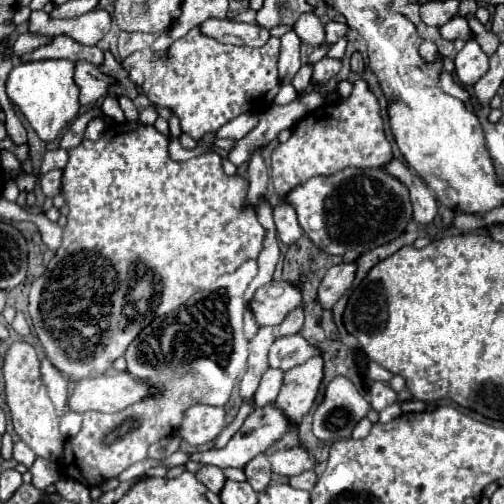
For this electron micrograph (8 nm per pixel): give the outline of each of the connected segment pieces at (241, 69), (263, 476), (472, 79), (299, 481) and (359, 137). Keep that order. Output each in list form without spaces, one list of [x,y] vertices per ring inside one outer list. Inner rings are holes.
[[[194,27],[162,55],[162,81],[142,85],[142,91],[151,105],[168,107],[180,119],[184,133],[198,141],[206,133],[216,133],[240,113],[250,113],[252,109],[260,113],[272,105],[280,89],[278,55],[280,39],[276,37],[270,37],[264,47],[252,49],[218,43],[212,37],[200,35],[200,27]]]
[[[264,453],[256,455],[256,457],[244,467],[244,473],[246,473],[246,481],[252,485],[254,491],[262,491],[264,487],[270,485],[272,471],[270,471],[270,463],[268,463],[268,459],[266,459]]]
[[[476,39],[466,41],[464,49],[458,51],[456,59],[456,77],[462,85],[474,85],[488,71],[488,55],[476,43]]]
[[[308,469],[296,477],[290,479],[290,485],[296,487],[296,489],[304,489],[304,491],[312,491],[312,487],[316,485],[316,473],[314,469]]]
[[[364,79],[354,83],[350,97],[326,103],[302,117],[286,143],[280,143],[272,151],[272,183],[280,199],[292,191],[292,187],[306,183],[316,175],[334,175],[344,167],[386,167],[392,161],[392,147],[384,135],[384,119],[380,115],[380,103],[368,89]]]

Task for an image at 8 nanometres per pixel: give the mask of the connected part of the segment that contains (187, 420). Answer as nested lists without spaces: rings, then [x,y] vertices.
[[[192,405],[184,413],[184,421],[182,421],[178,433],[184,441],[188,441],[194,447],[210,443],[224,429],[224,425],[226,425],[224,417],[226,417],[226,413],[222,407]]]

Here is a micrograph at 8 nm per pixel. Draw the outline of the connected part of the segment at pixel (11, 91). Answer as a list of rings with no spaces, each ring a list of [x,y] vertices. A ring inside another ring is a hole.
[[[50,59],[50,61],[16,61],[6,79],[8,99],[24,113],[26,121],[46,143],[54,141],[60,131],[76,119],[80,109],[78,87],[74,83],[74,63],[68,59]]]

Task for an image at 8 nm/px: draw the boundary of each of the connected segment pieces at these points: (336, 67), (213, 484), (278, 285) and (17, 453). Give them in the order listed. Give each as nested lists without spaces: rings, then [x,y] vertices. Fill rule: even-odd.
[[[324,57],[324,59],[320,59],[320,61],[314,65],[314,75],[312,75],[312,79],[322,85],[322,83],[326,83],[328,79],[332,79],[332,77],[340,71],[340,67],[342,67],[342,61],[340,61],[340,59],[328,59],[328,57]]]
[[[204,465],[196,475],[198,475],[198,479],[200,479],[212,493],[216,493],[216,495],[222,491],[222,487],[224,487],[224,483],[226,483],[226,477],[224,477],[224,473],[222,473],[220,467]]]
[[[272,281],[254,293],[250,309],[254,311],[258,325],[280,325],[300,303],[300,287],[288,281]]]
[[[18,441],[18,443],[14,443],[14,459],[16,459],[18,463],[24,463],[26,467],[32,467],[32,463],[34,463],[34,453],[32,453],[32,449],[30,449],[26,443]]]

